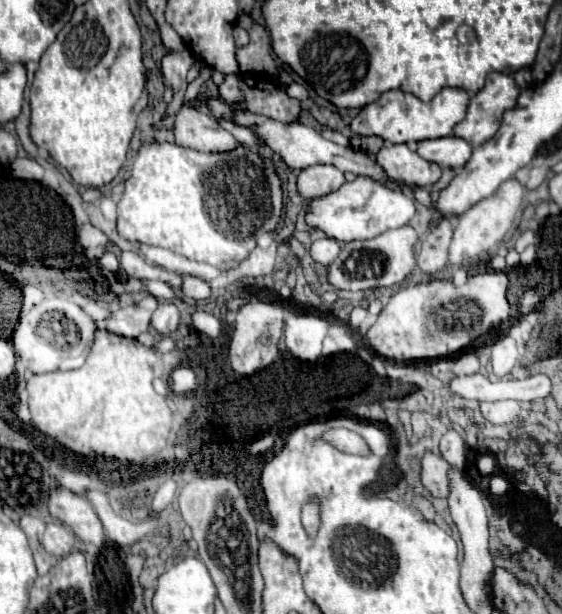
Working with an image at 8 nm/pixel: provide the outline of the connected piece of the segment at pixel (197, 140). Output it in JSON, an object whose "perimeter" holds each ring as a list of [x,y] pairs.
{"perimeter":[[[184,105],[176,115],[174,141],[180,147],[190,147],[202,153],[226,153],[240,145],[214,117],[194,105]]]}

